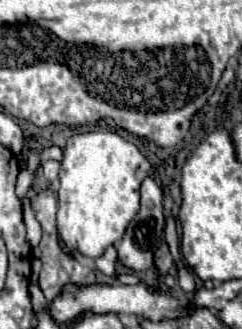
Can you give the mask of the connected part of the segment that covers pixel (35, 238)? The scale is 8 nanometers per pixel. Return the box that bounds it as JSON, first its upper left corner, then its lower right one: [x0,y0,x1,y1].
[22,189,42,248]

